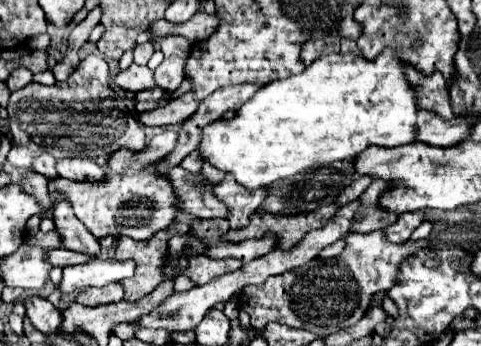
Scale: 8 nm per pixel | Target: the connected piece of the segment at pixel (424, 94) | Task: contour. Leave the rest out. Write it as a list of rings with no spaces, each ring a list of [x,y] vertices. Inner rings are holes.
[[[407,68],[407,80],[411,80],[411,86],[419,92],[419,108],[423,110],[435,110],[445,120],[453,120],[457,114],[451,108],[451,96],[447,80],[441,72],[433,72],[431,76],[423,76],[417,68]]]

